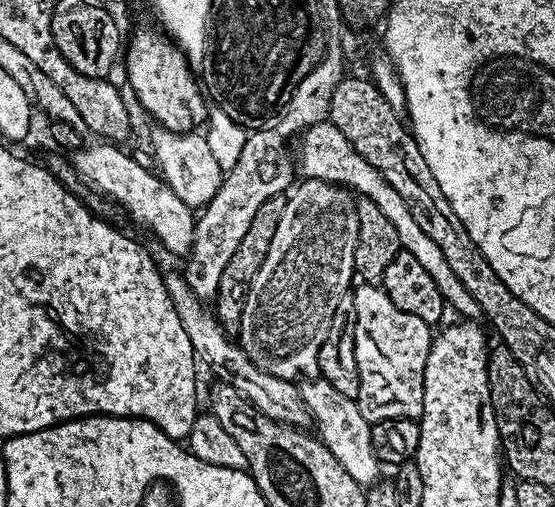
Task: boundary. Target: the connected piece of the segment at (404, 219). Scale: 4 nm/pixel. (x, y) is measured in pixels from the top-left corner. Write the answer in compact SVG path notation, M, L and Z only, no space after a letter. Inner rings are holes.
M331 120L314 124L306 131L303 138L304 143L300 146L300 162L298 158L299 173L301 170L305 179L313 178L323 182L333 182L336 186L349 188L361 198L374 200L374 204L378 204L378 208L390 219L390 224L394 224L402 249L410 252L410 256L414 256L414 260L418 260L418 264L422 264L422 268L426 268L426 272L430 272L434 284L438 284L438 288L442 292L445 303L451 309L453 306L454 309L461 310L464 313L461 315L465 319L475 319L480 314L480 306L474 300L474 296L470 296L470 292L466 292L466 288L462 288L462 280L458 280L458 276L454 276L454 272L450 270L450 264L446 264L446 256L442 256L442 250L438 248L438 244L434 244L434 240L430 240L430 236L426 236L426 232L422 232L422 228L418 228L414 216L410 216L410 208L406 208L402 196L398 196L398 192L394 192L394 188L390 188L390 184L386 184L382 172L378 172L378 168L374 168L374 164L370 164L362 156L358 156L358 152L346 140L346 136L342 136L342 132L338 132L338 128Z

